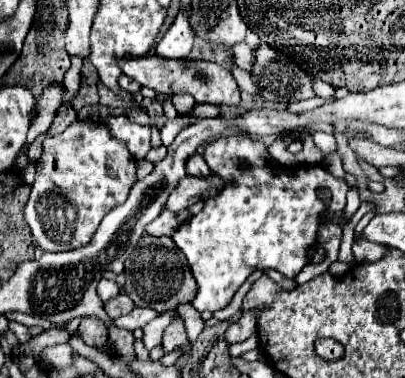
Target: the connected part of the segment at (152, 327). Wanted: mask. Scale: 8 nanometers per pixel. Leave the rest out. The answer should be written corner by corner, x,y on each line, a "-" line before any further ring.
169,310
165,315
149,321
149,323
143,327
143,343
145,343
147,349
153,349
155,345
161,343
161,337
163,337
165,327
171,323
171,319
174,319
176,314
178,314
177,311

